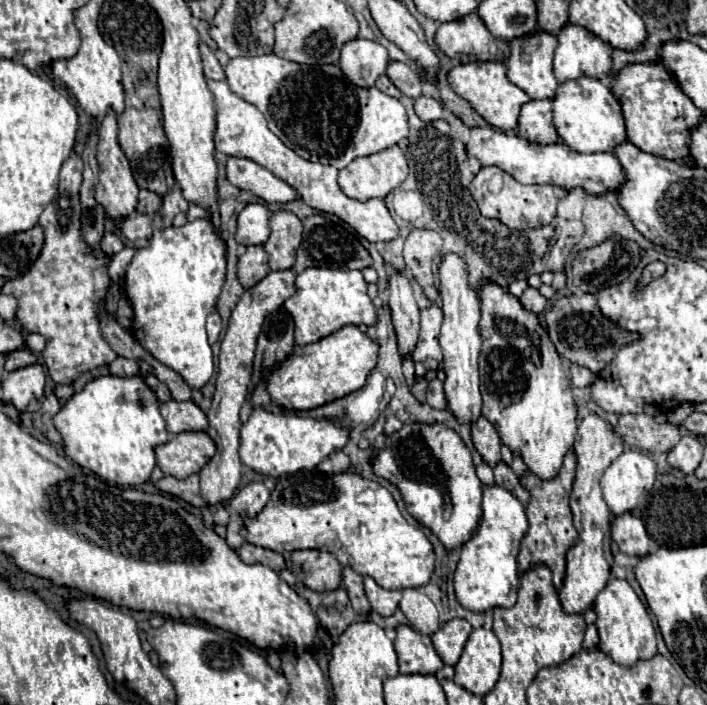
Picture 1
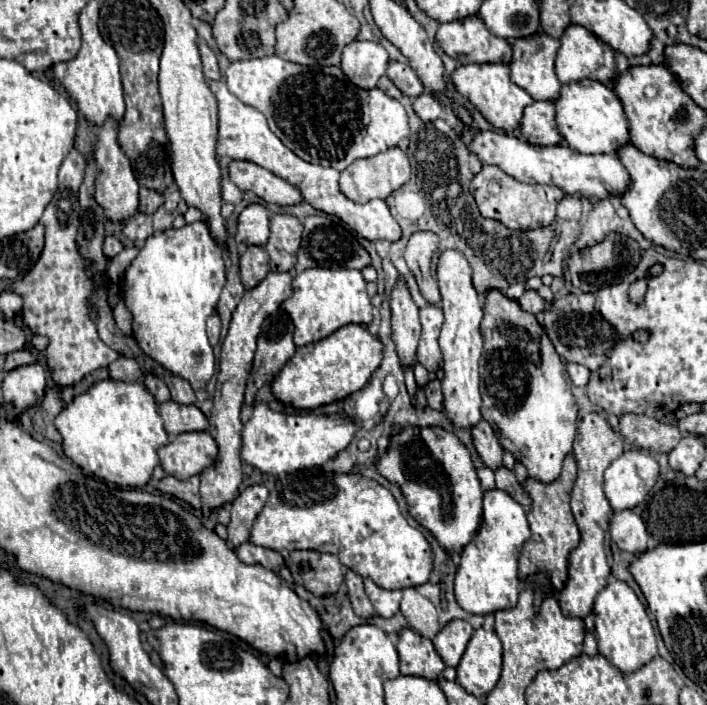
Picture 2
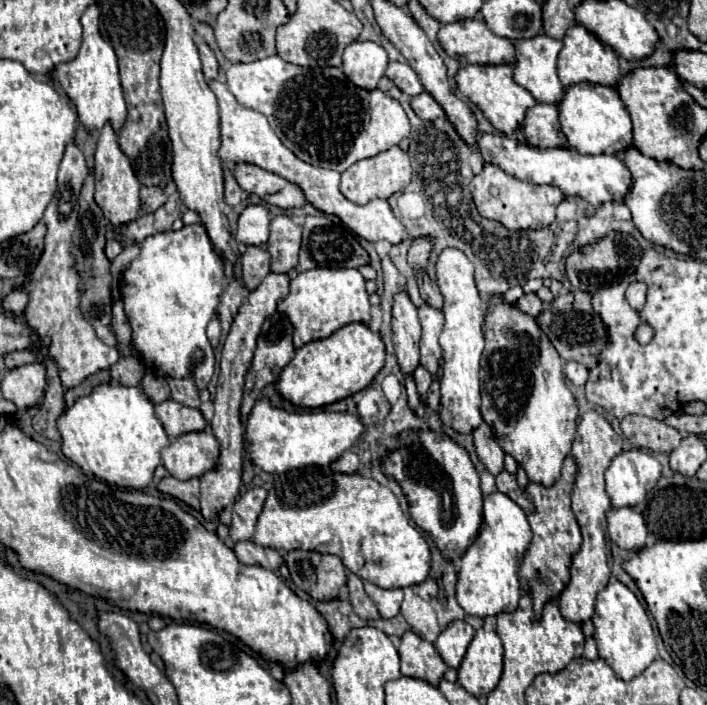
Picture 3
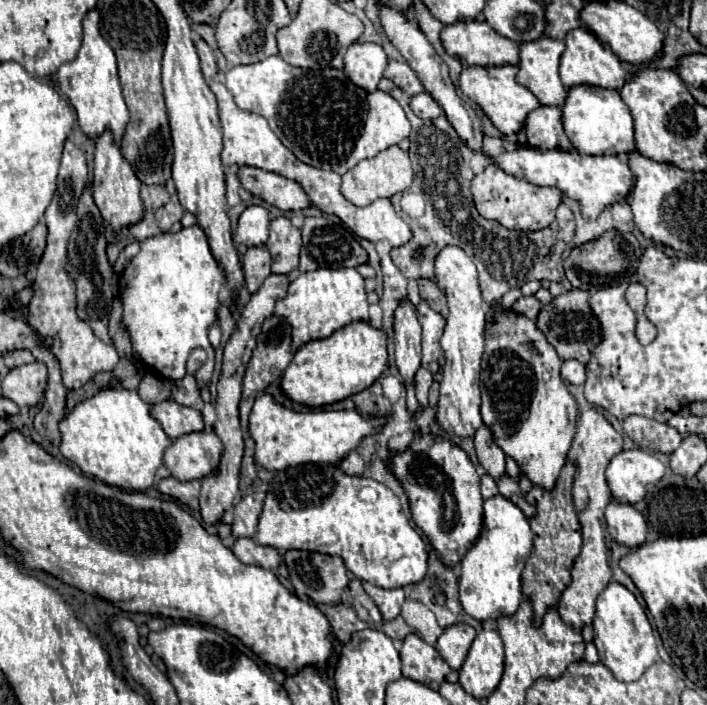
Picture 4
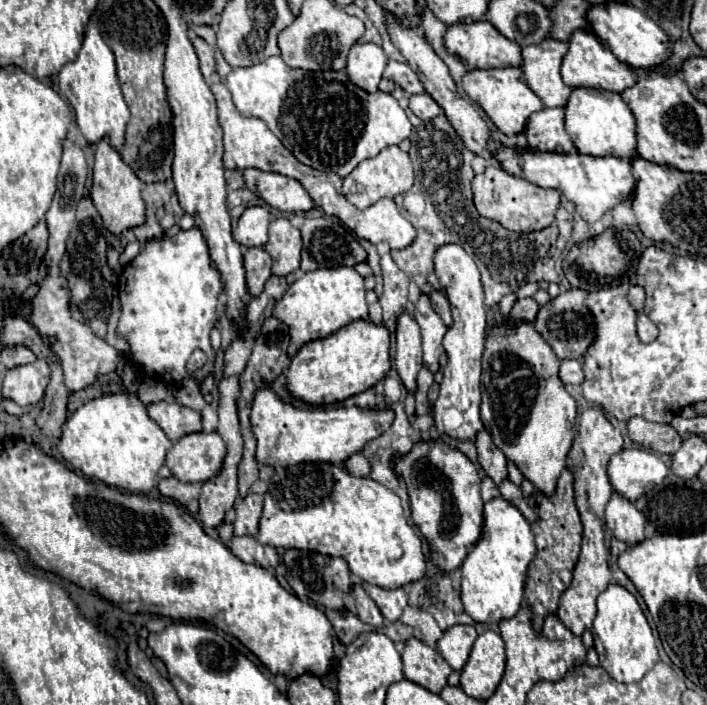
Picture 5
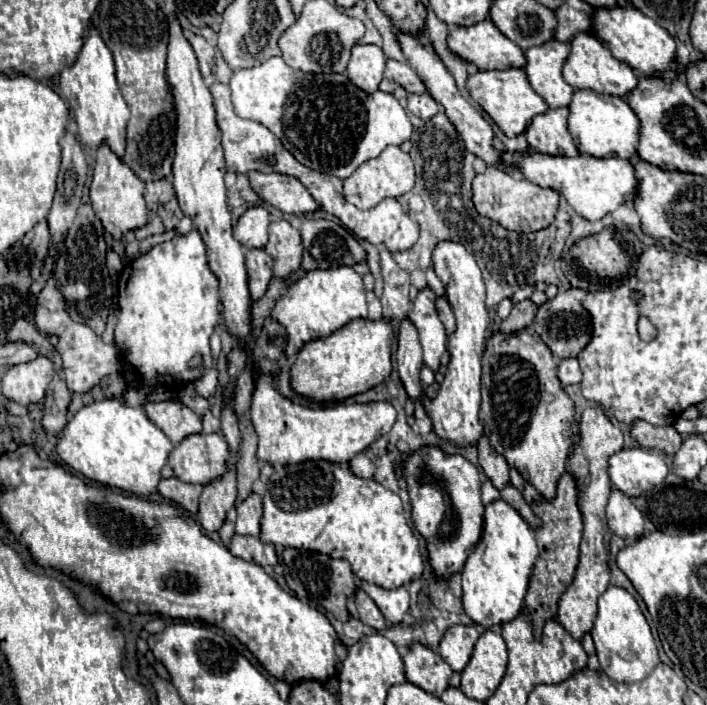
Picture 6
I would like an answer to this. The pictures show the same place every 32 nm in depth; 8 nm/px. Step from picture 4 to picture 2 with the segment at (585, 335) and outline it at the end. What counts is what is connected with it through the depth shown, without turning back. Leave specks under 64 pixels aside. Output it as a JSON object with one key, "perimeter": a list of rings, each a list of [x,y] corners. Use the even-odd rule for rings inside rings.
{"perimeter":[[[570,292],[556,298],[542,314],[544,332],[552,340],[556,352],[566,362],[582,364],[590,370],[596,370],[604,362],[604,354],[614,346],[614,332],[610,324],[594,310],[594,296],[584,292]]]}

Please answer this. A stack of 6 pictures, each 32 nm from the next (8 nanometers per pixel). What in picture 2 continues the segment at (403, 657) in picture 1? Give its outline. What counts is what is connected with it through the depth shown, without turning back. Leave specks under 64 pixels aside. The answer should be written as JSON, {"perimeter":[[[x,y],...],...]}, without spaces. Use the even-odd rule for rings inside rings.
{"perimeter":[[[410,628],[402,630],[398,638],[400,640],[396,650],[400,654],[400,672],[404,676],[420,676],[428,680],[438,680],[446,664],[434,650],[434,644]]]}

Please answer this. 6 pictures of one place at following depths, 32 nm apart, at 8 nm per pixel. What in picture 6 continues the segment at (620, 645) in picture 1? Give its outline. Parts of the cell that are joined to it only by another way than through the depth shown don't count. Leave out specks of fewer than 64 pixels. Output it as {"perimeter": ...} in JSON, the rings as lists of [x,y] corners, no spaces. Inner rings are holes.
{"perimeter":[[[608,586],[608,590],[598,598],[598,614],[590,634],[596,644],[602,672],[616,682],[640,682],[652,674],[656,664],[660,664],[650,626],[634,596],[630,596],[624,588]]]}

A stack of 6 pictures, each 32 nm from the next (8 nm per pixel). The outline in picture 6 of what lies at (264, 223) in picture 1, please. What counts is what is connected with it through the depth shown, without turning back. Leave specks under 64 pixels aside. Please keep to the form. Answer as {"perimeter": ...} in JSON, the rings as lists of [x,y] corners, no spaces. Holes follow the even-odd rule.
{"perimeter":[[[262,206],[248,208],[234,226],[234,238],[246,248],[264,248],[268,242],[270,214]]]}

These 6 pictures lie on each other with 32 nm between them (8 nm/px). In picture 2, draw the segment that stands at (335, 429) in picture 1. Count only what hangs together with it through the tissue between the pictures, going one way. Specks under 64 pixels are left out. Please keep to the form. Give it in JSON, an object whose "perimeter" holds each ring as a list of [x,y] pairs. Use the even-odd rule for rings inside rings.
{"perimeter":[[[256,402],[250,420],[242,430],[242,460],[266,474],[294,472],[322,466],[346,450],[358,434],[358,424],[342,414],[286,414],[274,412],[264,402]]]}

